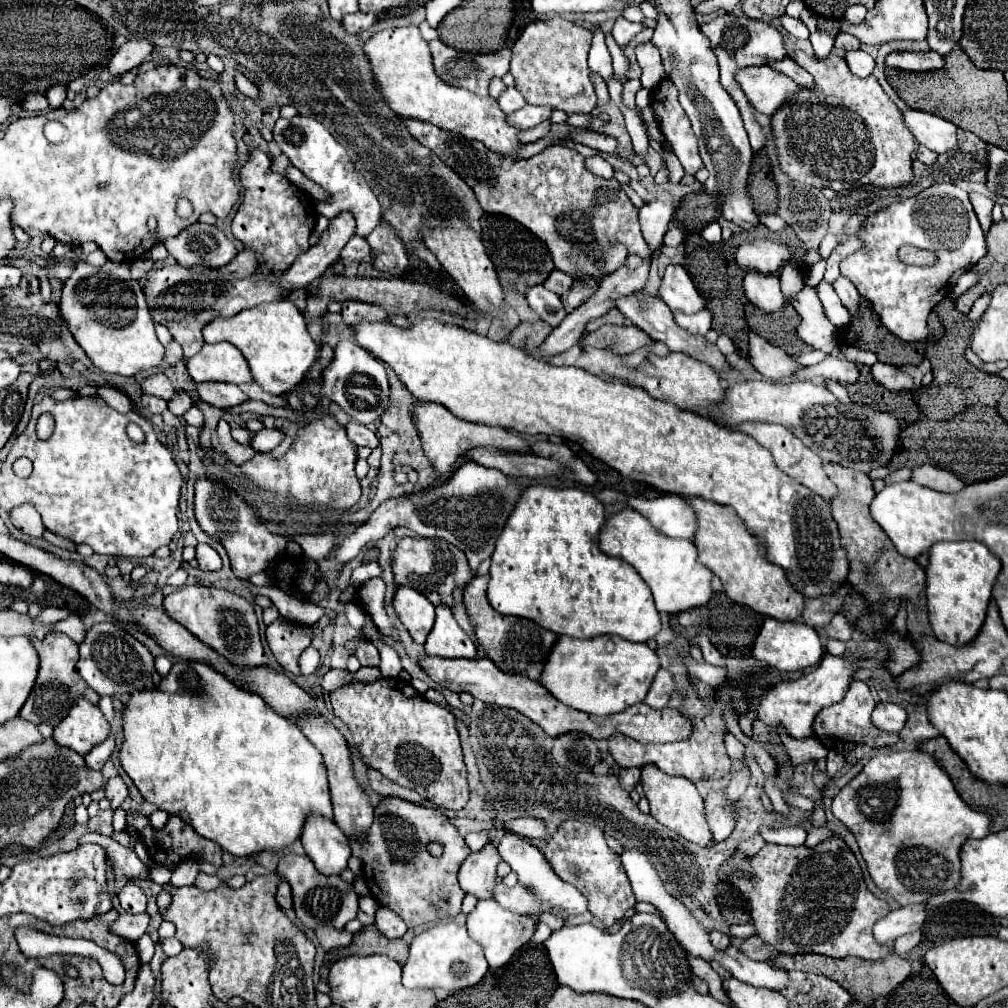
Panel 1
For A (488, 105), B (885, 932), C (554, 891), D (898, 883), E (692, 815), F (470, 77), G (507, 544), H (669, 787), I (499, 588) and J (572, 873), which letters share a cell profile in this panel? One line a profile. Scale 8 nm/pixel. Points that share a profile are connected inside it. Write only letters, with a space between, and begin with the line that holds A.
A
B
C
D
E H
F
G I
J

